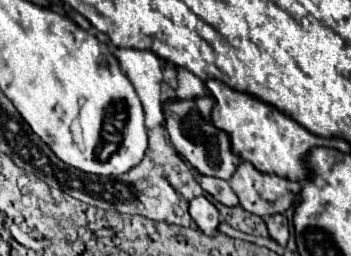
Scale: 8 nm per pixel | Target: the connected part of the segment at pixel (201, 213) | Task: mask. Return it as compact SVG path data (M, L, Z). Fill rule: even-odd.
M195 198L189 206L189 212L191 212L191 218L197 222L199 230L205 232L207 236L215 236L217 234L217 228L219 228L219 212L217 208L207 200L207 198Z

